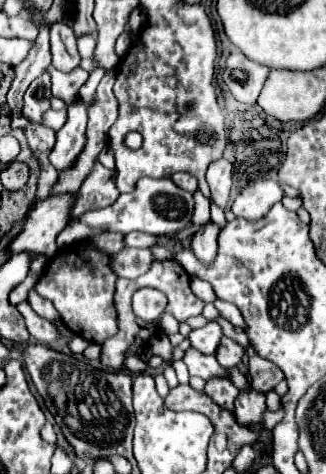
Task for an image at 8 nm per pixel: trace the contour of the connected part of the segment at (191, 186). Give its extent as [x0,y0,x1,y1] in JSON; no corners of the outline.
[171,172,197,194]

